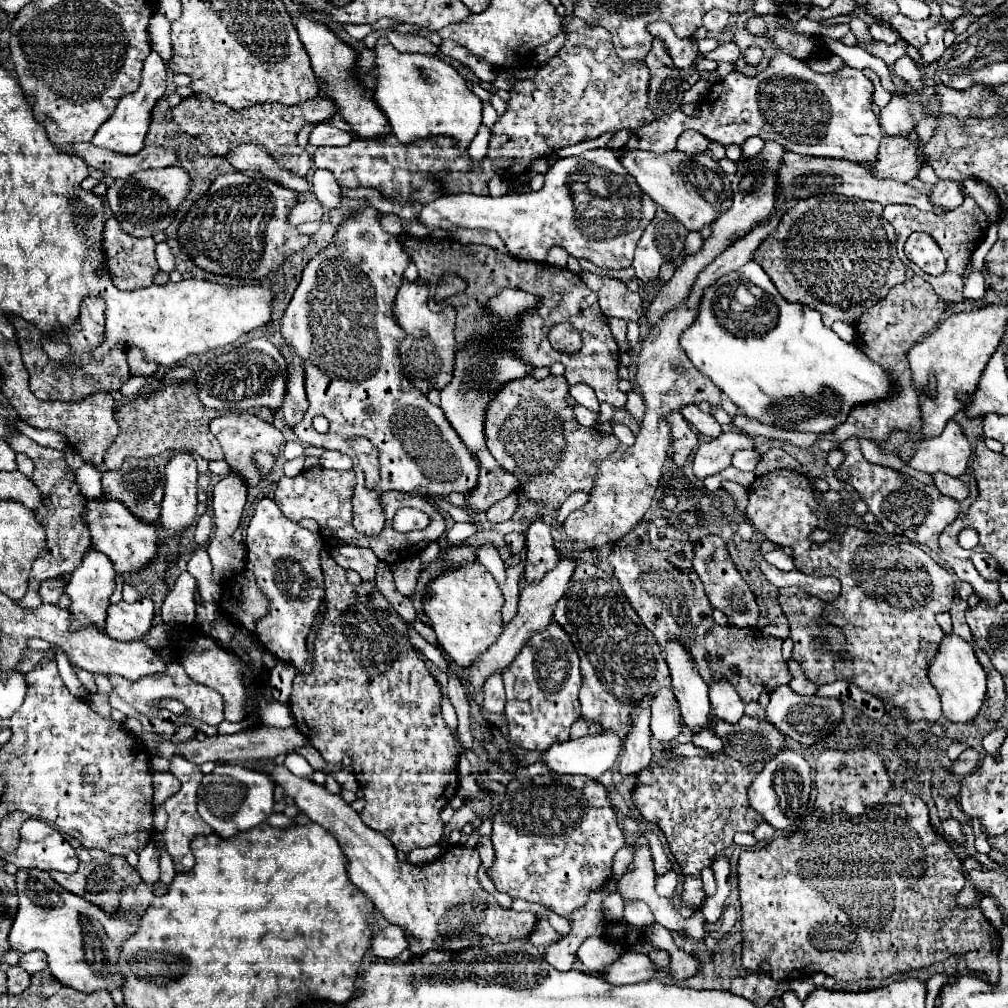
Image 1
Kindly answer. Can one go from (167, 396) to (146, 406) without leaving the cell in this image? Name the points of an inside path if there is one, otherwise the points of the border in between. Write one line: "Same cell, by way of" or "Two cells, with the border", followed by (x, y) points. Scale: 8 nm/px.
Same cell, by way of (151, 404)

